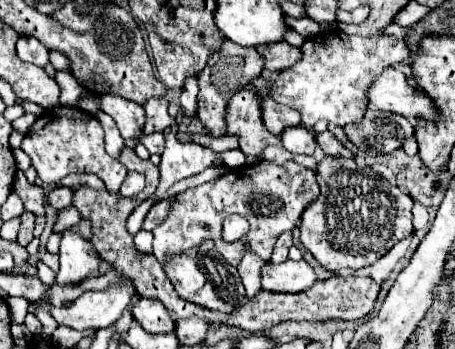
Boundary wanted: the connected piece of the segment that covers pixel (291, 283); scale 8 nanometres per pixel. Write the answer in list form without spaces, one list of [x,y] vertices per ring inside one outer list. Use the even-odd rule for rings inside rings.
[[[285,260],[281,264],[267,264],[261,270],[261,284],[269,292],[303,292],[317,282],[315,268],[307,260]]]

